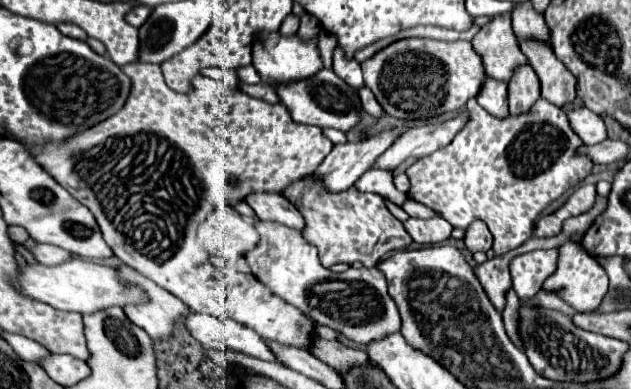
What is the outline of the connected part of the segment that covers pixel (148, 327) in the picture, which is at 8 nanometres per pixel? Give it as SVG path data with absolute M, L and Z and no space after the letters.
M118 264L116 270L120 272L120 280L136 284L136 286L144 288L144 292L146 292L146 302L126 304L122 308L124 314L136 326L144 328L150 334L150 338L160 340L160 338L170 336L174 322L180 320L180 316L184 316L184 312L188 312L188 306L184 302L180 302L176 296L168 294L168 290L160 288L152 280L148 280L142 274L138 274L136 270L132 270L130 266Z

